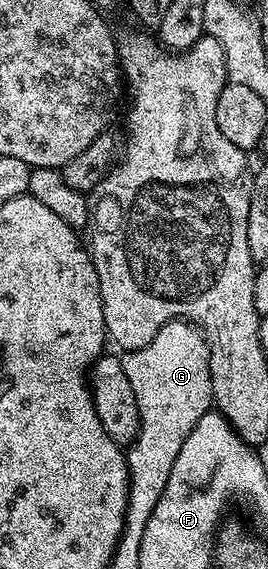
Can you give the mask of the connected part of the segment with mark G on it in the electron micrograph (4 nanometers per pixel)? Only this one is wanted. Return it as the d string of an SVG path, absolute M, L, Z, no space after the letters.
M186 321L166 322L147 346L122 355L125 376L133 387L133 396L139 409L139 437L132 446L126 447L127 471L129 472L129 496L123 521L125 546L131 552L138 551L145 524L165 492L169 472L181 453L185 436L193 432L193 424L212 409L211 369L209 348L198 326Z

